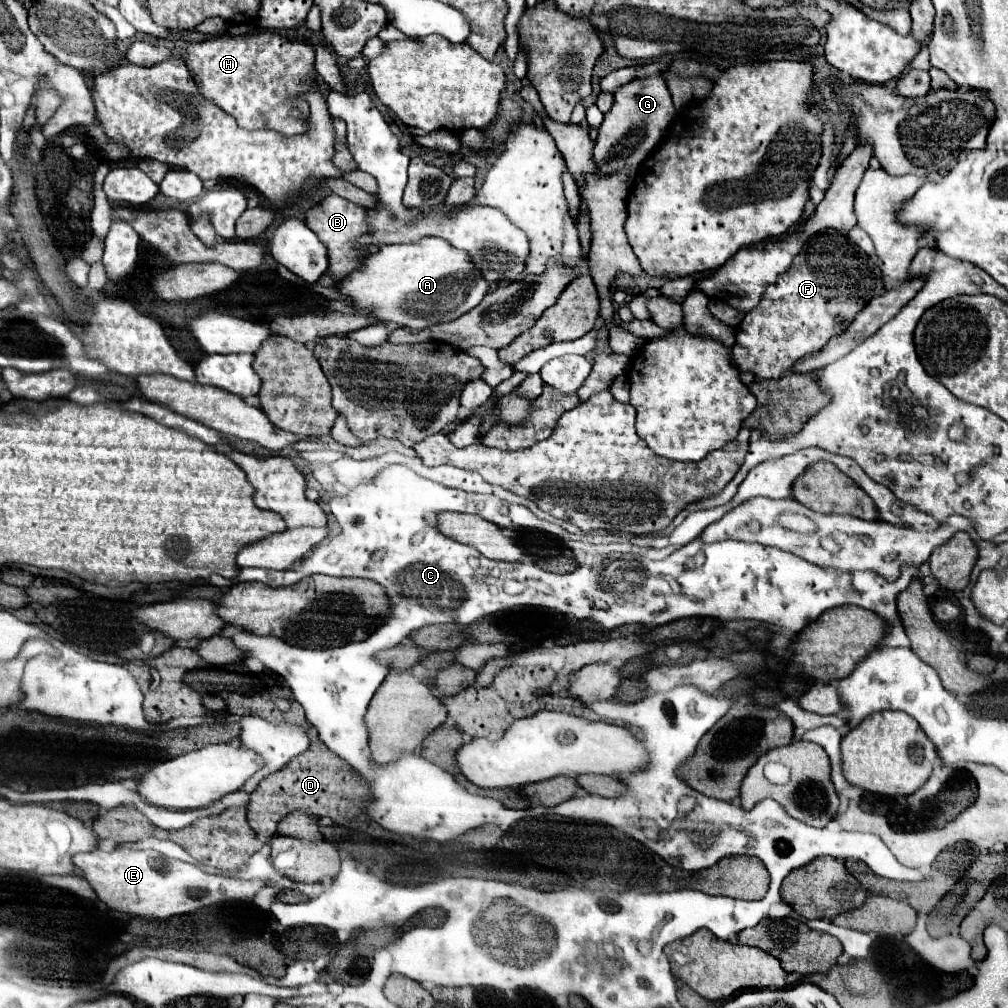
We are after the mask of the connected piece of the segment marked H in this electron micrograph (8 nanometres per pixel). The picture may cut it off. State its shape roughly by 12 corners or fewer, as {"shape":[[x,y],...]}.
{"shape":[[279,33],[183,53],[243,129],[309,129],[315,51]]}

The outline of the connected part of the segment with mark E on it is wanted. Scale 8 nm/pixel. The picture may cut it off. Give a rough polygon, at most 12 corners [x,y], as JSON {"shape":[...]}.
{"shape":[[157,851],[73,855],[111,911],[167,919],[253,899],[263,881]]}

